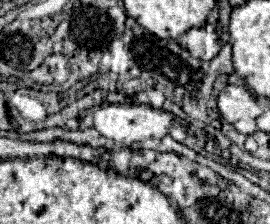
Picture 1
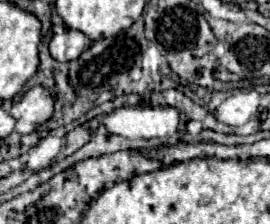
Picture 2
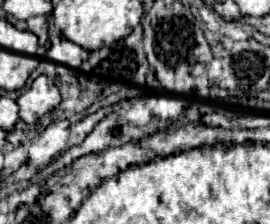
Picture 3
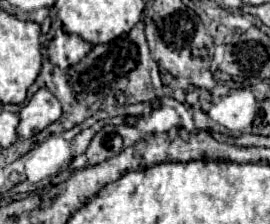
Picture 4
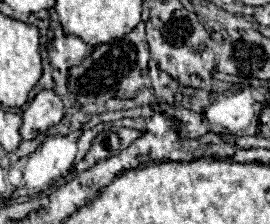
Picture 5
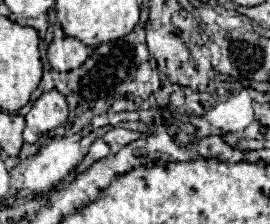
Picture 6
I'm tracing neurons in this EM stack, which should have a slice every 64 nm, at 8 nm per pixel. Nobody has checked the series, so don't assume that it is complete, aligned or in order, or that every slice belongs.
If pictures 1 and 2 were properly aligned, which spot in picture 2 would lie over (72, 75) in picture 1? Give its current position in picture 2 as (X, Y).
(197, 75)

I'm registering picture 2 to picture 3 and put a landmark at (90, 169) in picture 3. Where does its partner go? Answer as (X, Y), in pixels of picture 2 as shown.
(88, 177)

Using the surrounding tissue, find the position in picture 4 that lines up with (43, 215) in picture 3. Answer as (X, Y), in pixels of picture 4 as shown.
(41, 221)

